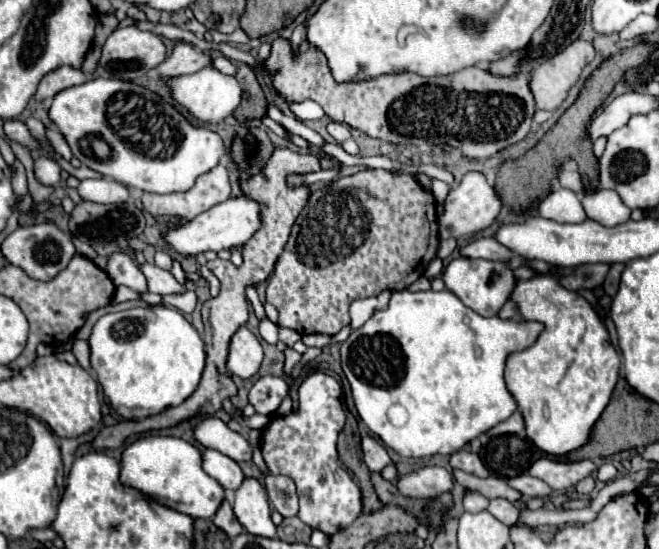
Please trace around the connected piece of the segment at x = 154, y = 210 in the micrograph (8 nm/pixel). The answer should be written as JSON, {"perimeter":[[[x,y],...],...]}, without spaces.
{"perimeter":[[[220,163],[212,171],[198,177],[196,185],[182,193],[156,195],[144,193],[142,205],[150,215],[178,215],[184,221],[192,221],[198,213],[226,201],[230,197],[228,169]]]}

